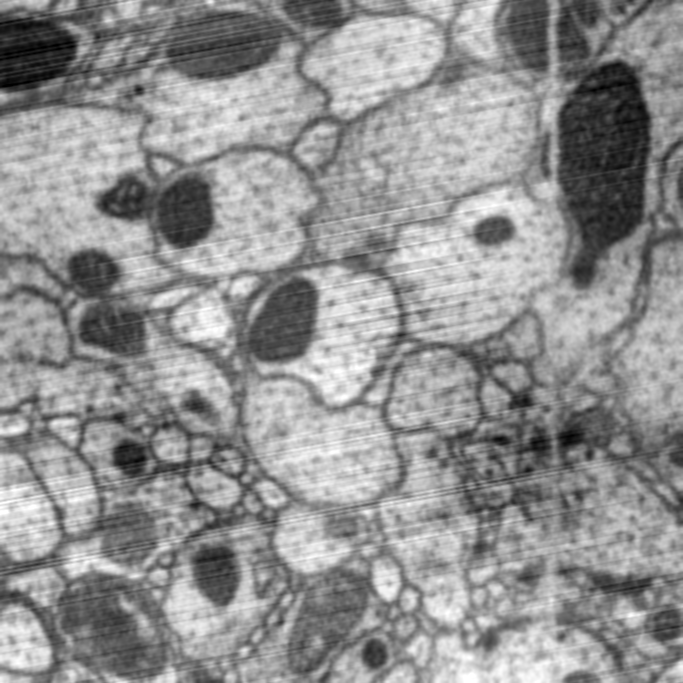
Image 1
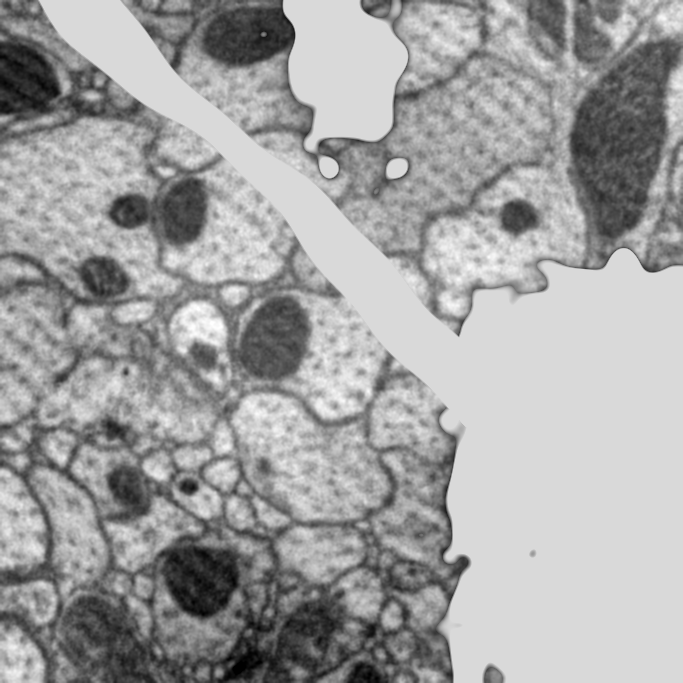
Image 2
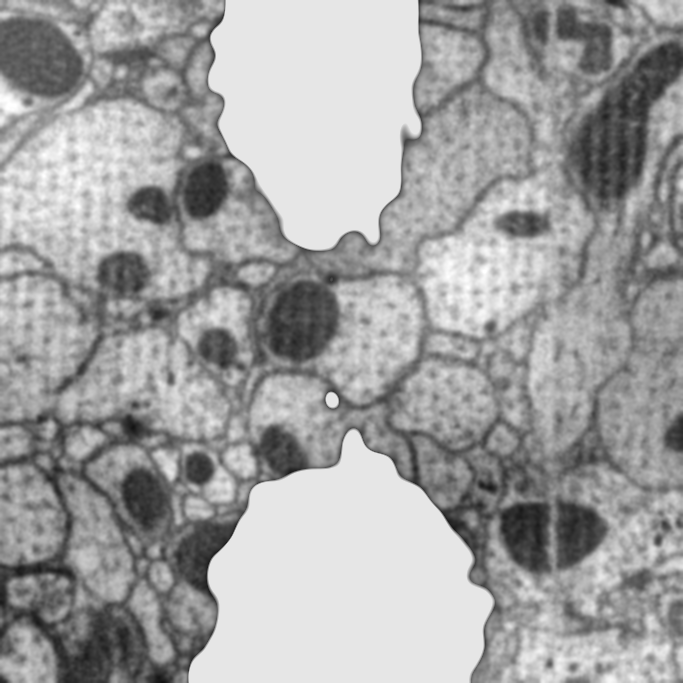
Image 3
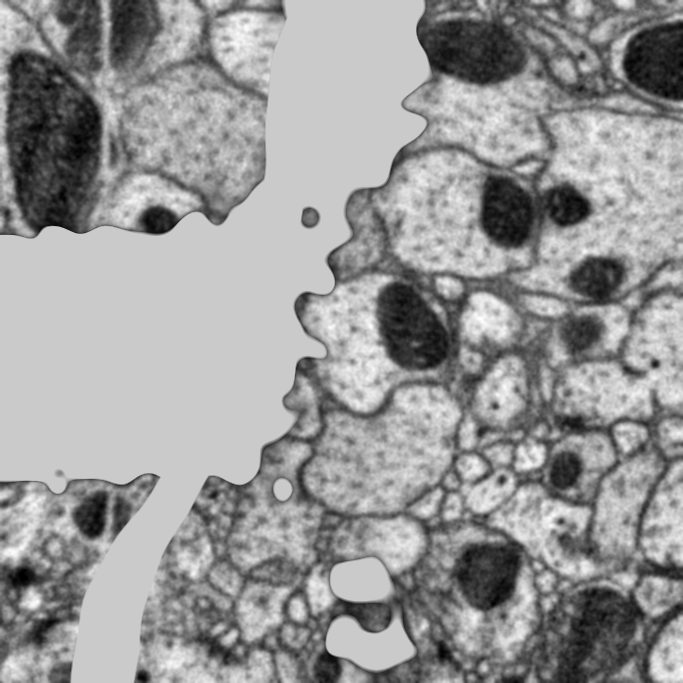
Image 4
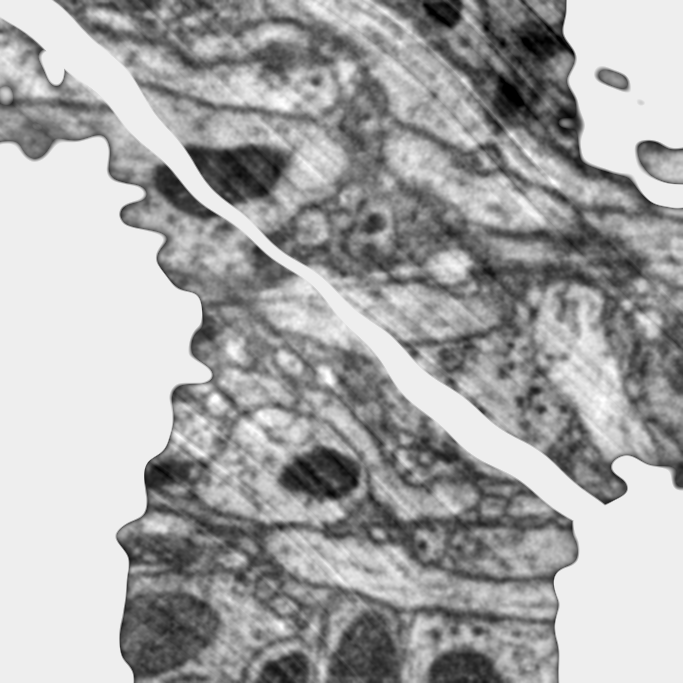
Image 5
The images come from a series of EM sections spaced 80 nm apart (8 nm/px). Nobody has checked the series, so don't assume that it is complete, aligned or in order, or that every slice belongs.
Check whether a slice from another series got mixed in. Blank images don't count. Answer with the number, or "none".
5

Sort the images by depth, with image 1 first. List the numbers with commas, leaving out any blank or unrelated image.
1, 4, 2, 3

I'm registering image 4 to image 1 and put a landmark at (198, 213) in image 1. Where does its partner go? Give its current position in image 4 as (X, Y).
(497, 217)

